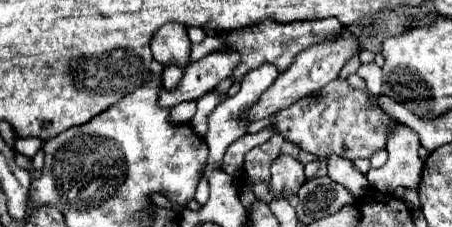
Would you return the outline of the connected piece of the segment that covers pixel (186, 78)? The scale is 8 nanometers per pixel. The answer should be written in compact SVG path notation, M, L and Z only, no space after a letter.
M211 52L195 64L189 64L175 90L161 88L159 102L165 108L173 108L187 100L197 100L207 94L215 84L225 80L239 62L237 52Z

